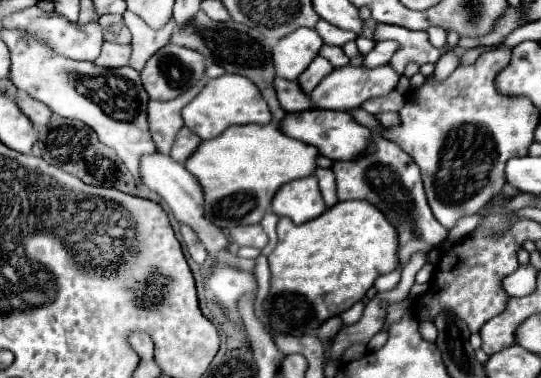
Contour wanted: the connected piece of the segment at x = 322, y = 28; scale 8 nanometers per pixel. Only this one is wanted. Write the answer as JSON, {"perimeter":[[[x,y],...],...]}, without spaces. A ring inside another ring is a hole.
{"perimeter":[[[319,20],[317,26],[315,26],[315,30],[323,38],[323,42],[331,44],[331,46],[343,46],[343,44],[347,44],[347,42],[351,42],[351,40],[357,38],[353,32],[339,30],[337,26],[333,26],[333,24],[325,22],[325,20]]]}

